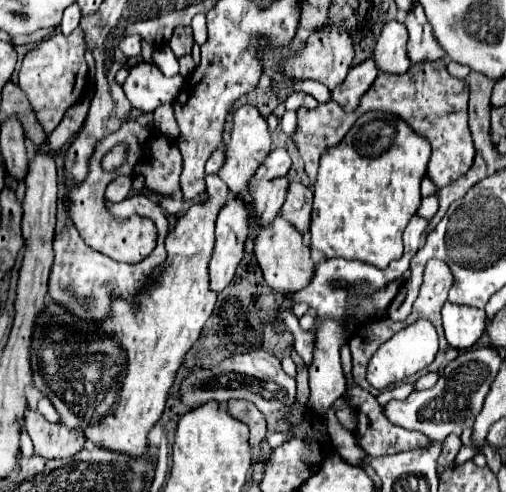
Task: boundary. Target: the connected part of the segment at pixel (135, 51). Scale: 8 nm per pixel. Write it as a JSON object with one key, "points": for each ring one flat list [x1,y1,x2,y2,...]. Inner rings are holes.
{"points":[[130,35,130,37,124,37,120,41,120,51,126,55,126,57,136,57,140,55,140,43,142,39,138,35]]}

